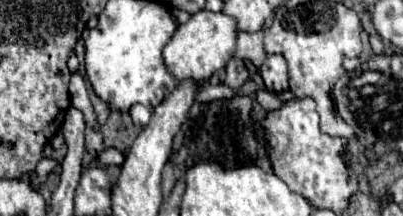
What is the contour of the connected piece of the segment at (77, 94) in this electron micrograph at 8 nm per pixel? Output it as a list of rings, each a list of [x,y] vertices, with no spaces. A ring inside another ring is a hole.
[[[73,73],[71,75],[71,83],[69,83],[69,93],[71,93],[71,103],[75,107],[81,107],[83,115],[85,115],[85,121],[89,127],[93,129],[99,129],[97,121],[95,121],[95,113],[93,113],[93,107],[89,103],[89,97],[87,97],[87,89],[85,89],[85,81],[79,73]]]

